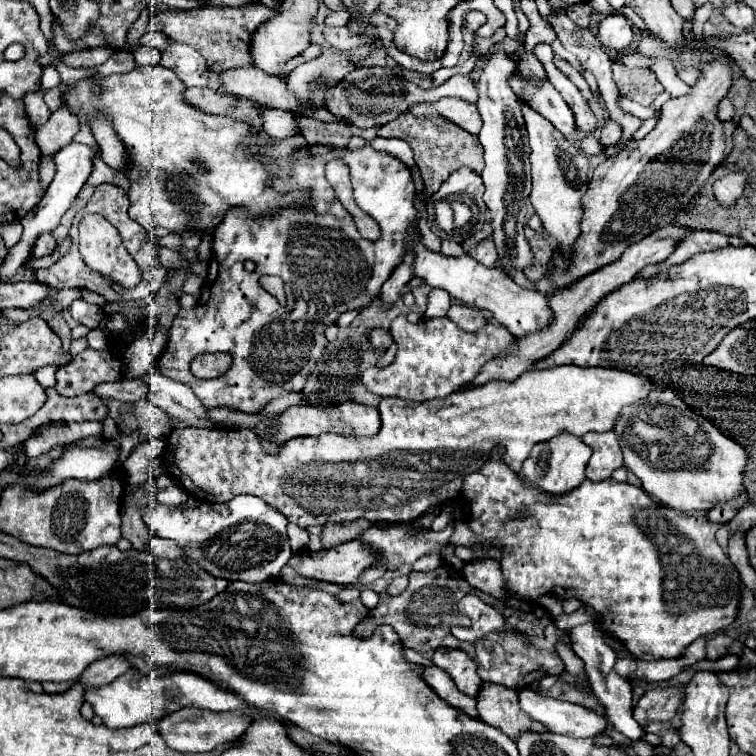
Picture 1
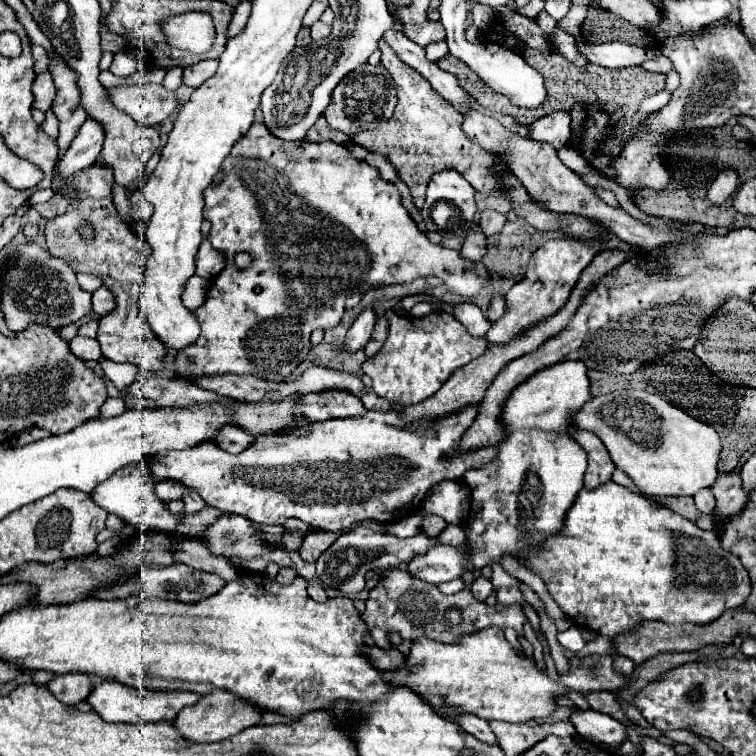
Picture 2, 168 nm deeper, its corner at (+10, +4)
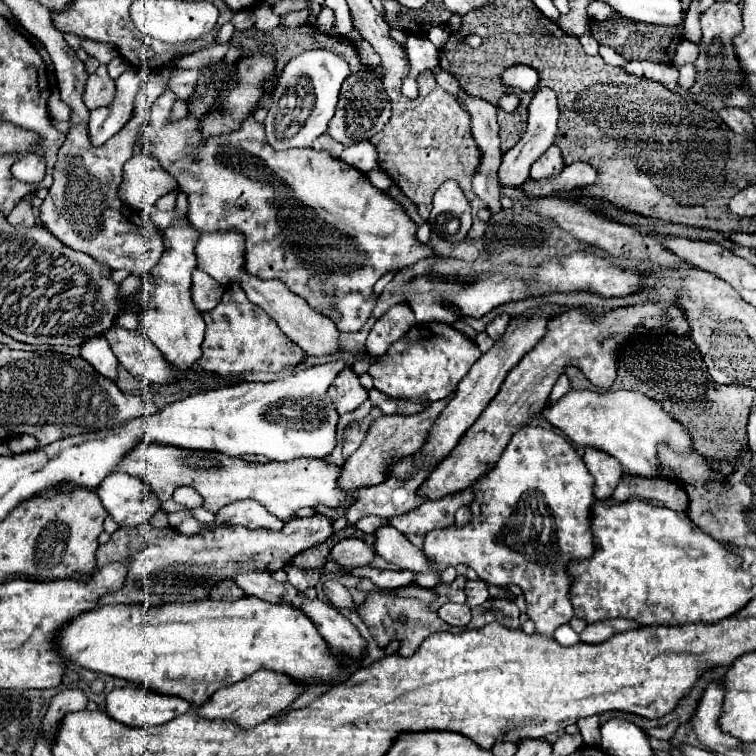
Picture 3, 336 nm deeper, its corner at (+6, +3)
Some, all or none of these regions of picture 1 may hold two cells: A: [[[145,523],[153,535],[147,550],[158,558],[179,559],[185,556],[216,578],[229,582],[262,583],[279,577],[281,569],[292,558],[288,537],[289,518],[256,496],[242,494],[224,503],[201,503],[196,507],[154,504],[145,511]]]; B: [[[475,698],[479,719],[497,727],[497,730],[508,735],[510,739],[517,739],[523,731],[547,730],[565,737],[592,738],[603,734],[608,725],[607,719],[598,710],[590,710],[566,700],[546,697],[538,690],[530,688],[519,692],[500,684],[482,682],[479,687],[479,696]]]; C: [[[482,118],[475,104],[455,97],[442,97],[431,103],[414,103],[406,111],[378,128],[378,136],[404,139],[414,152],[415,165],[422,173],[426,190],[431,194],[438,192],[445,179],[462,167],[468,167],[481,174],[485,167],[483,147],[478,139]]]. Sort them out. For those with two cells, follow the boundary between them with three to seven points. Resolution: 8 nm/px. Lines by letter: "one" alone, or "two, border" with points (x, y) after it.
A: two, border (153, 534), (173, 541), (183, 550), (185, 555)
B: two, border (519, 692), (517, 696), (519, 708), (547, 729)
C: two, border (405, 112), (418, 118), (439, 115), (476, 136)

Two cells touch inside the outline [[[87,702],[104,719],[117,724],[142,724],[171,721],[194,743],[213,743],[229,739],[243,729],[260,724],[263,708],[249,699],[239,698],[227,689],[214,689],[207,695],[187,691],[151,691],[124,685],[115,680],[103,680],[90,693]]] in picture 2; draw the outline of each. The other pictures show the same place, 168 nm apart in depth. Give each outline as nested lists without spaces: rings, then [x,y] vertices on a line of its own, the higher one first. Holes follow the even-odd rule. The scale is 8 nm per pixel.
[[[103,680],[102,684],[93,688],[87,702],[104,721],[117,724],[142,724],[157,721],[173,722],[183,707],[195,705],[200,697],[194,692],[151,691],[124,685],[115,680]]]
[[[214,689],[212,693],[201,695],[195,705],[183,707],[173,720],[174,726],[194,743],[213,743],[229,739],[243,729],[260,724],[263,708],[249,699],[239,698],[227,689]]]

